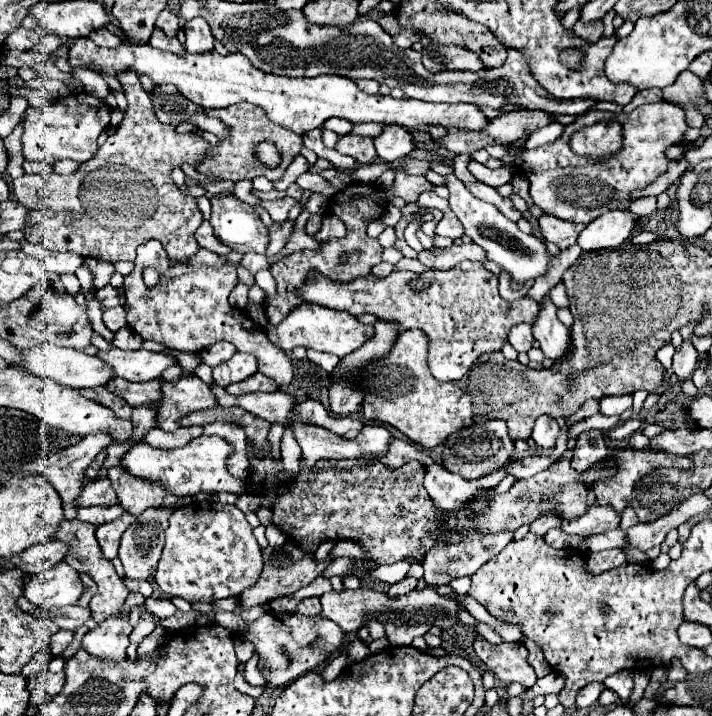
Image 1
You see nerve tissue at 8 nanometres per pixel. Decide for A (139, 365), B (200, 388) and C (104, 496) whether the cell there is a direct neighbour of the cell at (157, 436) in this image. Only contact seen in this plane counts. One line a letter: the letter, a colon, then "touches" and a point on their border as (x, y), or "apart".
A: apart
B: touches (162, 429)
C: apart

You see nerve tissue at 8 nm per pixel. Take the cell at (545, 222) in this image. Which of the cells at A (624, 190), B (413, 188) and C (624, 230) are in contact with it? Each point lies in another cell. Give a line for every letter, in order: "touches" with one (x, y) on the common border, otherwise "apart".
A: touches (564, 219)
B: apart
C: touches (579, 233)

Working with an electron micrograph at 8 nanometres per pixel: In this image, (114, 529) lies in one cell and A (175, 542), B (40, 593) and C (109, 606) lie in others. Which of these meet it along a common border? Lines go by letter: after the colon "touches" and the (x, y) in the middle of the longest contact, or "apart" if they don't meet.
A: apart
B: apart
C: touches (100, 547)

